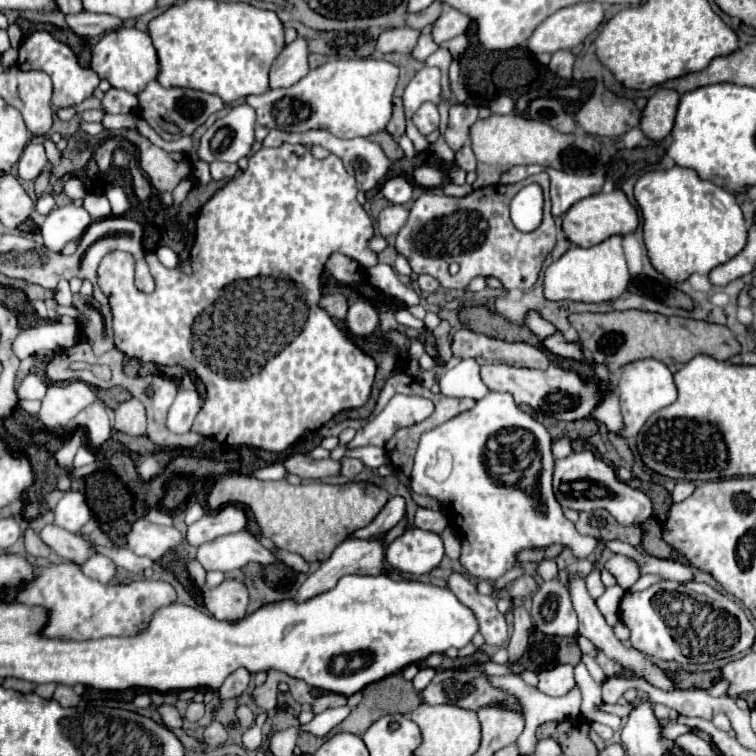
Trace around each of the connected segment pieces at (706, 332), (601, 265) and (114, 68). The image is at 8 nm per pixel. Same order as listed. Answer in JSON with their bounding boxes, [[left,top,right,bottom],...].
[[570,310,742,372],[544,236,630,302],[92,28,160,94]]

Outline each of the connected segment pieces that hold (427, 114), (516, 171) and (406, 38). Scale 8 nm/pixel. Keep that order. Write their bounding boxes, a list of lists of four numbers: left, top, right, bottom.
[[414,104,440,136],[500,166,544,184],[376,26,420,54]]

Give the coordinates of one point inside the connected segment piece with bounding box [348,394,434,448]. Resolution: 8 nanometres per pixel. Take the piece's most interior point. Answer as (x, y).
(401, 411)

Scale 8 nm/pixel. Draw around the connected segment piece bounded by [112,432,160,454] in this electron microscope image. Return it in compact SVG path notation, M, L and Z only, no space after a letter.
M114 432L112 438L116 438L116 440L118 440L120 444L124 444L128 450L138 452L138 454L154 454L154 452L160 450L154 442L150 442L148 436L128 436L128 434L124 434L124 432Z

